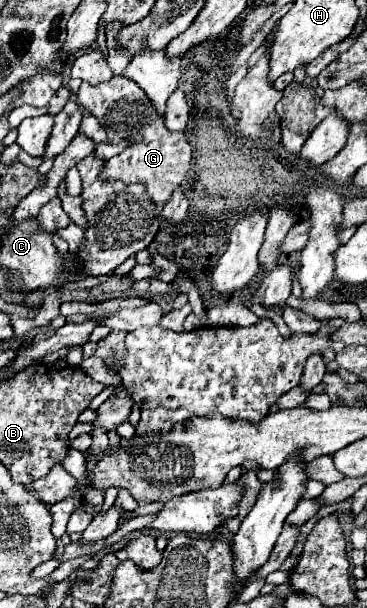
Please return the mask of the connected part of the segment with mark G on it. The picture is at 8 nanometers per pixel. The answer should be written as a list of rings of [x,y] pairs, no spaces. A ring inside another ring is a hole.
[[[112,77],[110,81],[96,87],[82,83],[76,97],[78,97],[78,103],[88,113],[92,113],[98,119],[106,119],[104,127],[112,143],[118,143],[120,139],[132,141],[132,145],[124,153],[106,161],[106,167],[100,173],[100,179],[144,183],[152,201],[162,207],[170,199],[172,189],[176,189],[182,183],[192,161],[192,149],[184,133],[168,131],[164,127],[164,121],[154,113],[152,103],[148,101],[146,93],[128,77]]]

